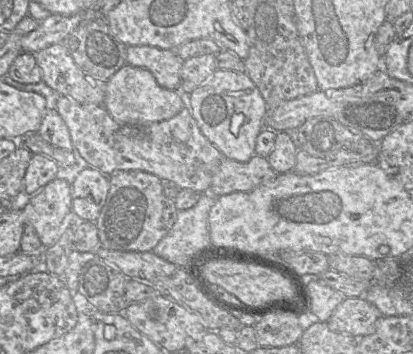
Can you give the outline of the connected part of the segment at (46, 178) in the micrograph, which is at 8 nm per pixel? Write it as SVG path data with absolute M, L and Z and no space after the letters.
M33 154L23 181L24 199L34 195L57 178L57 172L58 165L53 159L41 154Z

